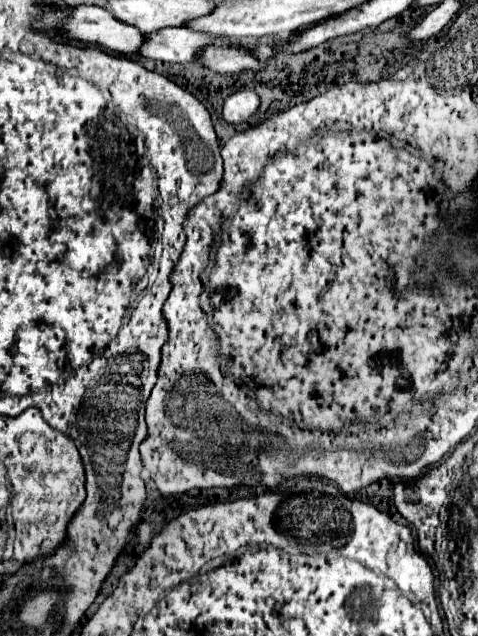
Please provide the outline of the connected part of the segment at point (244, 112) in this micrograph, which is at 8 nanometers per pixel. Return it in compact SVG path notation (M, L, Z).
M238 91L224 101L222 117L228 123L244 123L258 111L258 107L260 107L260 97L256 93Z

